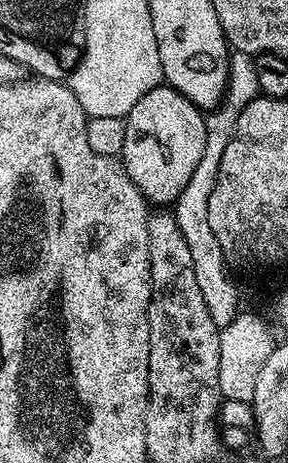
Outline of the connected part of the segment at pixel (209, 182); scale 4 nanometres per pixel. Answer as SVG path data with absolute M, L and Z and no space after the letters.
M225 89L221 103L206 115L204 154L200 157L200 162L196 165L191 180L188 181L183 192L180 193L180 197L172 205L177 224L180 226L181 233L184 234L184 241L187 242L188 249L191 251L223 251L220 241L216 238L216 233L212 230L212 225L209 224L208 198L211 197L212 189L215 188L220 160L228 143L235 136L236 124L245 106L246 104L242 103L242 107L238 107L239 115L234 115L234 119L230 119L230 91Z

